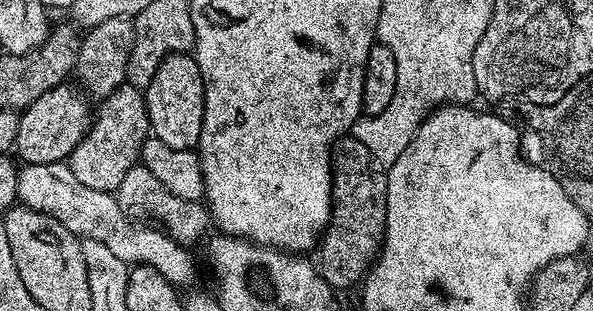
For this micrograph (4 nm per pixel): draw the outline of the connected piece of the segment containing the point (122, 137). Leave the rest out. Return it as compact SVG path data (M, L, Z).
M126 84L100 99L98 106L101 107L98 110L96 107L83 140L79 140L79 144L75 144L69 153L67 165L86 188L116 192L119 184L123 184L123 176L127 176L127 172L138 165L143 144L150 137L147 104L142 87Z

